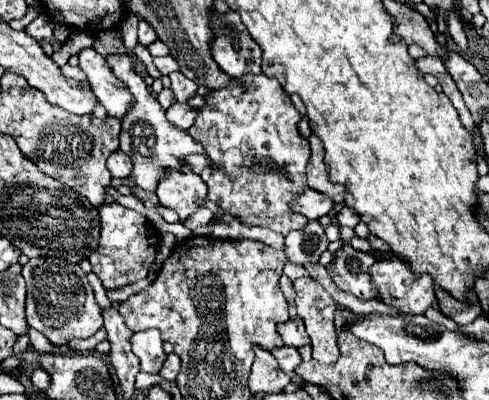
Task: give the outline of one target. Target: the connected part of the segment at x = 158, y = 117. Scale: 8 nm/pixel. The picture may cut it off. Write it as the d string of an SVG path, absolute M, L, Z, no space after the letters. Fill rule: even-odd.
M108 55L106 63L110 65L112 73L134 95L134 103L132 103L130 111L124 115L124 119L122 119L122 131L120 131L120 149L134 163L130 179L138 187L142 187L146 191L154 191L156 189L156 181L162 177L162 169L164 167L180 167L180 161L188 153L202 153L202 149L200 149L200 145L196 145L192 141L192 137L188 137L186 131L172 129L172 125L168 123L166 115L164 115L166 111L162 109L162 105L158 103L158 99L150 95L148 85L136 73L136 69L134 69L134 65L132 65L132 61L130 61L128 55Z

